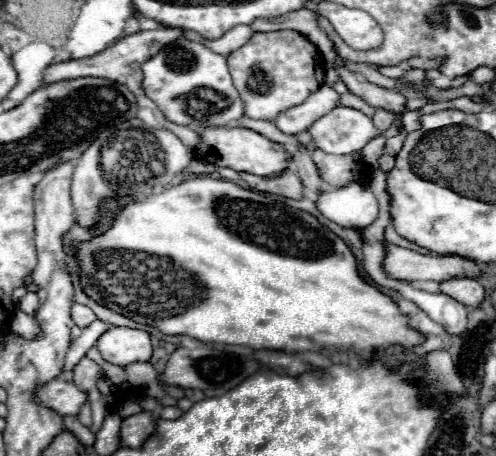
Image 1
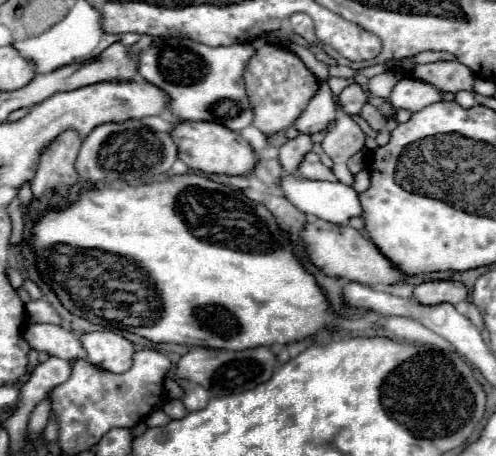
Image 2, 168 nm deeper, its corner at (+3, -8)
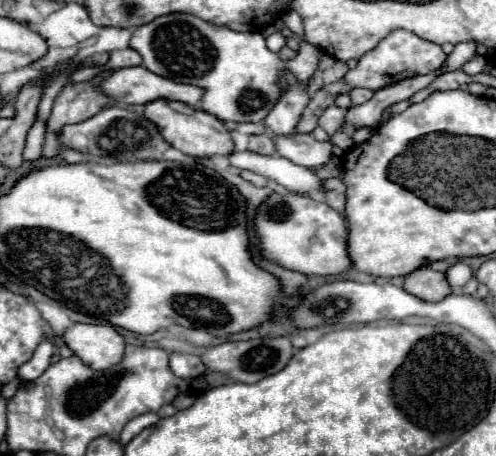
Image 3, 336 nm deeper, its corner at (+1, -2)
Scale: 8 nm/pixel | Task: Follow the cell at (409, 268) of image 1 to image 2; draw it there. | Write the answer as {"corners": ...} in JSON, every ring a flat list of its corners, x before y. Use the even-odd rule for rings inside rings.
{"corners":[[307,216,303,242,307,244,307,254,313,260,313,264,319,266,327,276,341,276,369,286,391,286,391,284,403,284,409,280,409,276,403,274,401,268,397,268,397,264,393,264,377,248,377,244,373,244,371,238,359,234,351,226,335,226,321,218]]}

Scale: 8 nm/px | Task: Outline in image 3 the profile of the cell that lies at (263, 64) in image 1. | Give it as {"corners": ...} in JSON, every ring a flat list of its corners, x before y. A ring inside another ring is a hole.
{"corners":[[289,78,289,88,279,98,275,108,269,112,269,116,265,118,265,124,275,134,293,134,307,102,309,102,309,96,305,88]]}

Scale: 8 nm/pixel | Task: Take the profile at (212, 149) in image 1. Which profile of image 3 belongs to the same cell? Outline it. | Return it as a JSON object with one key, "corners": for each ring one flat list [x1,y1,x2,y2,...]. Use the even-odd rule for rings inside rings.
{"corners":[[159,98,155,102,147,102,143,114,159,128,165,142,169,142,173,148,177,148,189,156,199,156,199,158,213,156,213,154,227,156,233,152,233,140,231,140,229,130,225,130,221,120,215,118,213,114,191,108,183,102,167,102,165,98]]}

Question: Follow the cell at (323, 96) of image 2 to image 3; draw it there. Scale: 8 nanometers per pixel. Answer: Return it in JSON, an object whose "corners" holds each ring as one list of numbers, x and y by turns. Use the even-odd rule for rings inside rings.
{"corners":[[329,106,319,116,319,126,331,136,331,134,335,134,335,130,339,130,339,126,343,126,343,114,347,114,347,110,341,110,337,106]]}

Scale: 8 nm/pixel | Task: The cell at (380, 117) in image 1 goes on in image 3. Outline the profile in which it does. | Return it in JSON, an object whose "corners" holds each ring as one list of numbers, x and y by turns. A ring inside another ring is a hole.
{"corners":[[355,88,355,90,351,90,351,92,349,92,349,96,351,96,353,106,357,106,357,104,365,104,367,100,371,100,373,92,371,92,371,90,367,90,367,88]]}

